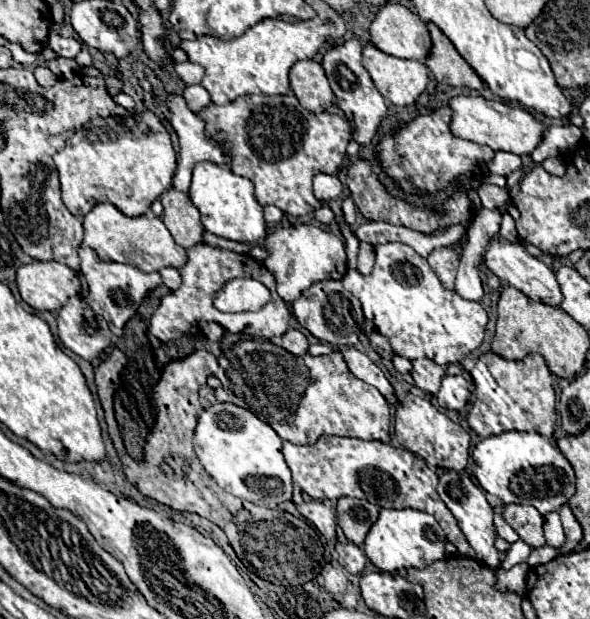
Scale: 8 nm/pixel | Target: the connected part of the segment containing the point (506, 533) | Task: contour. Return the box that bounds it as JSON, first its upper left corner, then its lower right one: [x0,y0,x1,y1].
[494,507,520,545]

